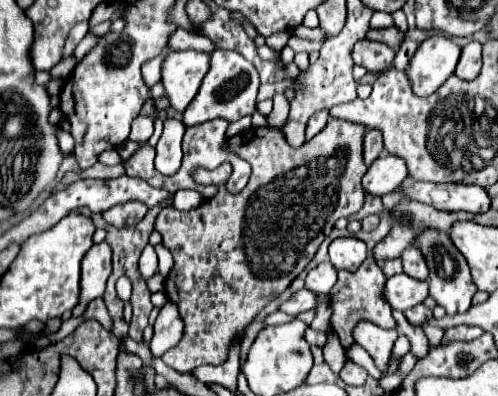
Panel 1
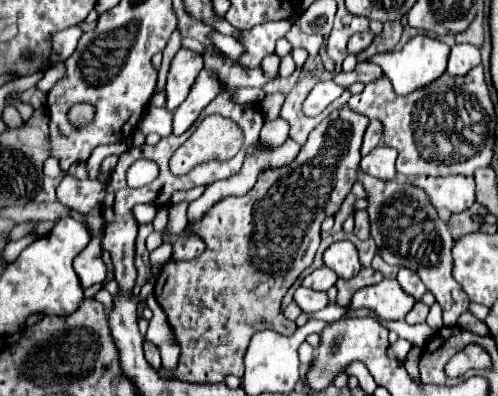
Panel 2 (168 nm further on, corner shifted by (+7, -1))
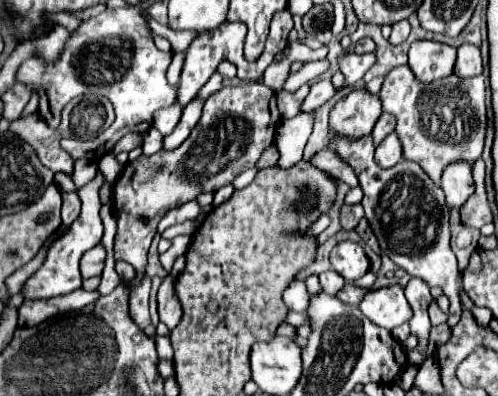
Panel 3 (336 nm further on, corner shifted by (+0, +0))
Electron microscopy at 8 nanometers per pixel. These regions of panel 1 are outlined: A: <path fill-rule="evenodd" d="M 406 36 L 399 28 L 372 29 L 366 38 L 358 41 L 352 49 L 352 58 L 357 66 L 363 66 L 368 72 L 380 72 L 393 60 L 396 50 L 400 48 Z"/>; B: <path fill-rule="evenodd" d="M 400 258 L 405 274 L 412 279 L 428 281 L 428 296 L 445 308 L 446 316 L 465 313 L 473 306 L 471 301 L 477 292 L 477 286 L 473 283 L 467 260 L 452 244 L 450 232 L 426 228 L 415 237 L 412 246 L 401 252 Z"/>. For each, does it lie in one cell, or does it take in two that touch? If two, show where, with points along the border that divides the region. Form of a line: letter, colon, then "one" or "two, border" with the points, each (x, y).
A: two, border (365, 38), (384, 42), (396, 49)
B: two, border (412, 246), (415, 246), (420, 251), (425, 261), (428, 270), (428, 280)

